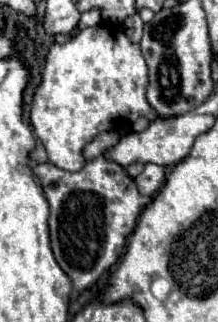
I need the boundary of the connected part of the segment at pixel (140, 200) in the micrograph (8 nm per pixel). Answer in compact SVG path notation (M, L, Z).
M95 157L77 173L59 169L51 163L35 165L33 173L37 173L51 207L51 249L57 265L73 283L71 299L75 301L83 289L95 285L119 259L143 207L151 199L137 191L135 181L121 165L105 157Z

